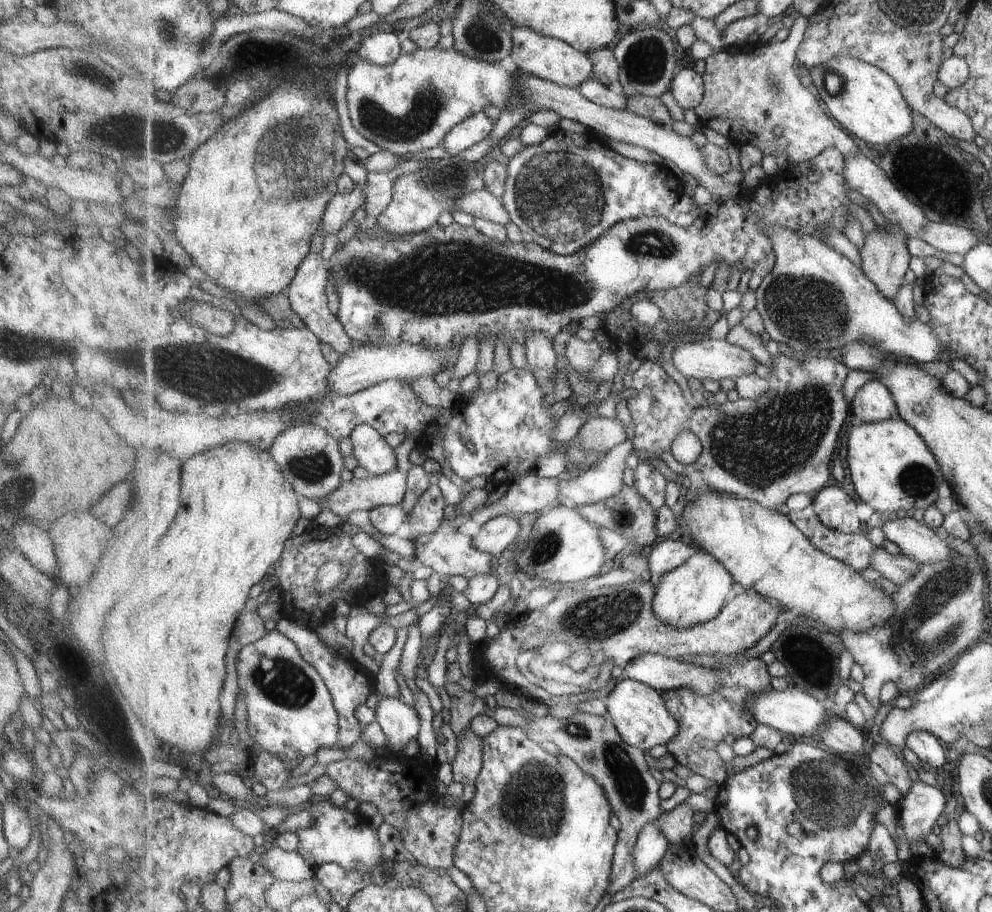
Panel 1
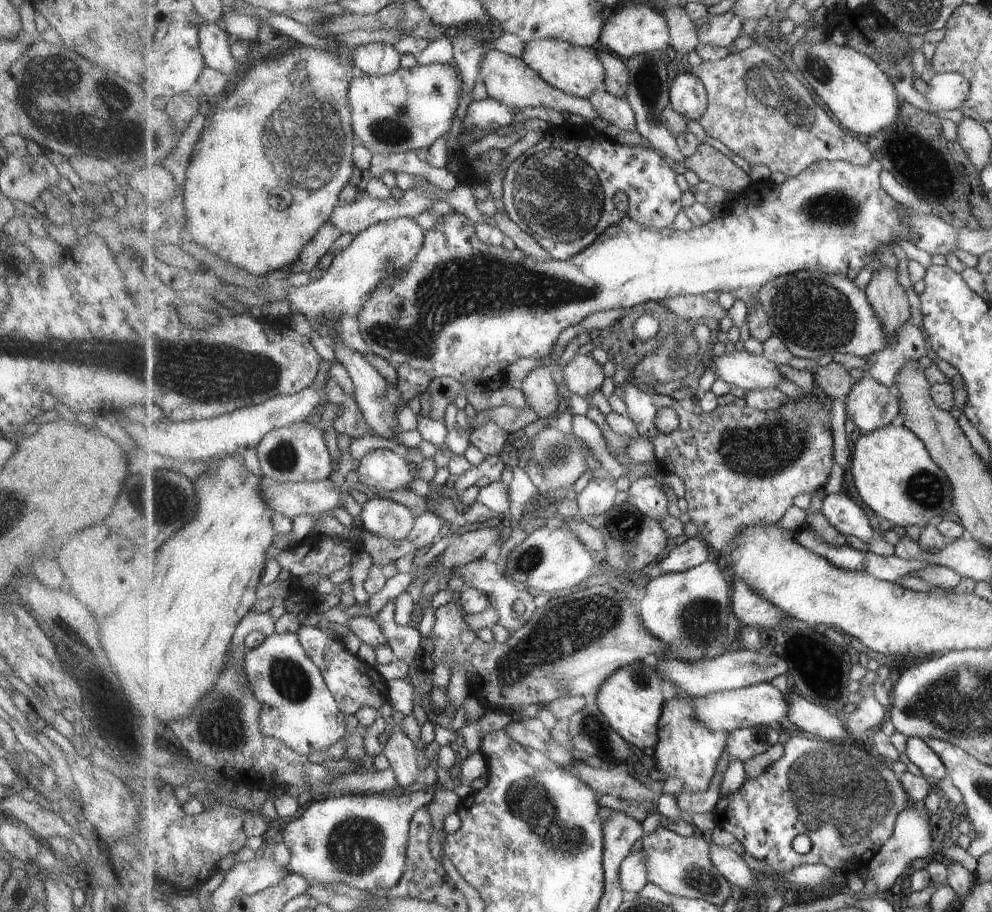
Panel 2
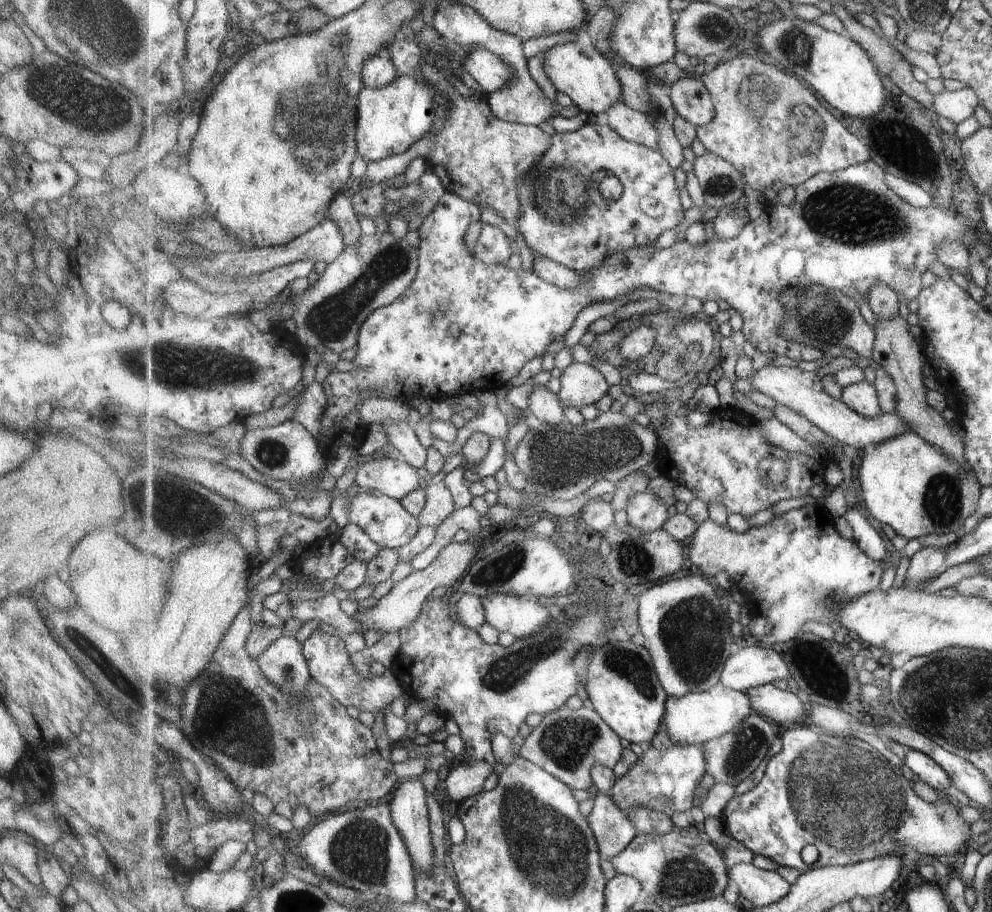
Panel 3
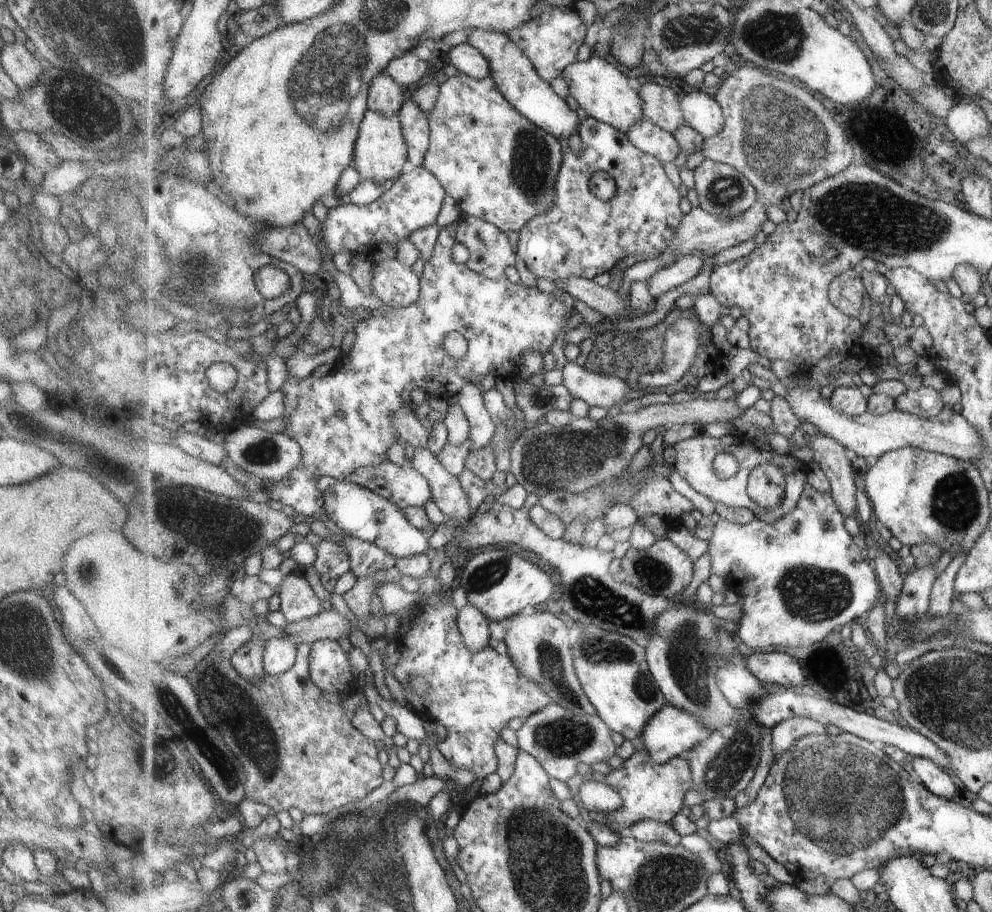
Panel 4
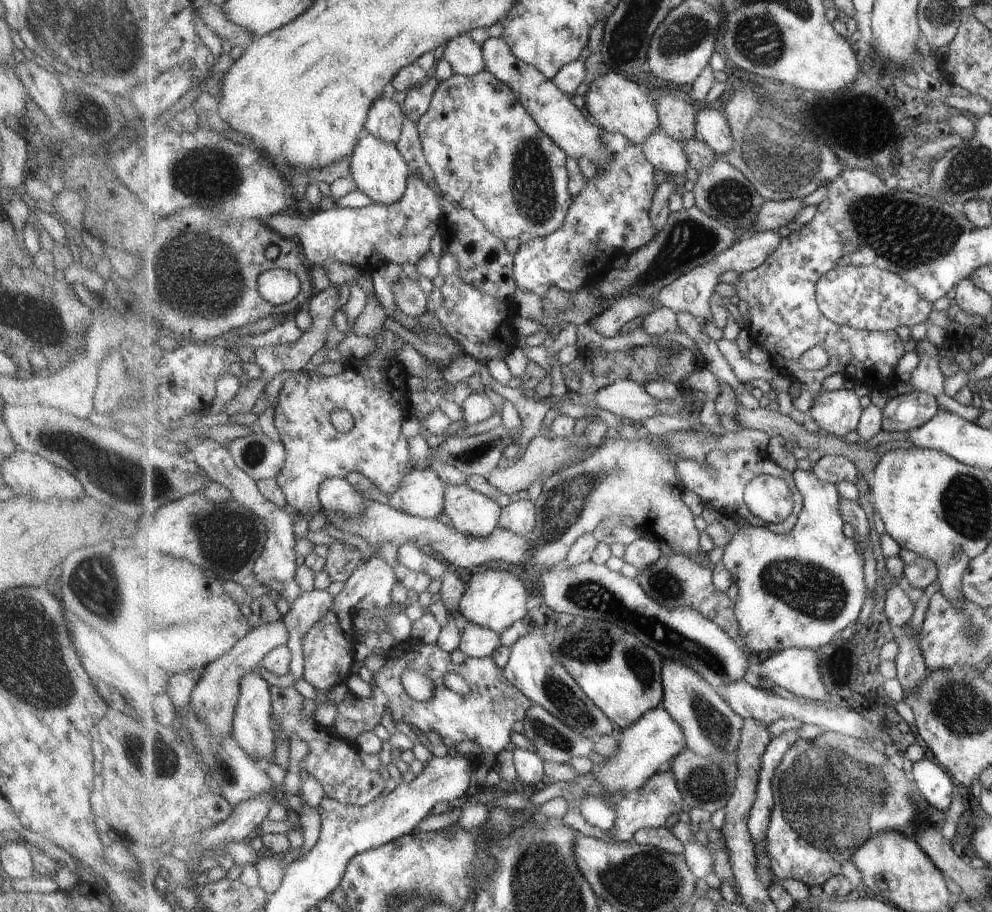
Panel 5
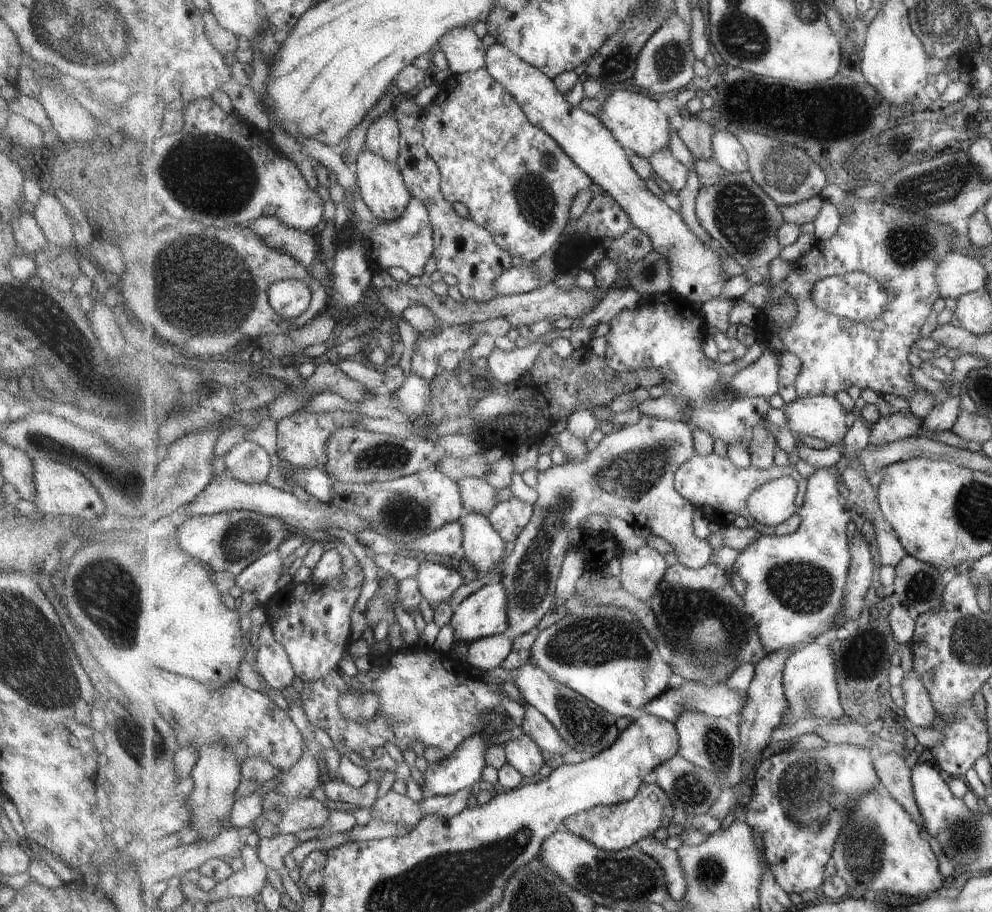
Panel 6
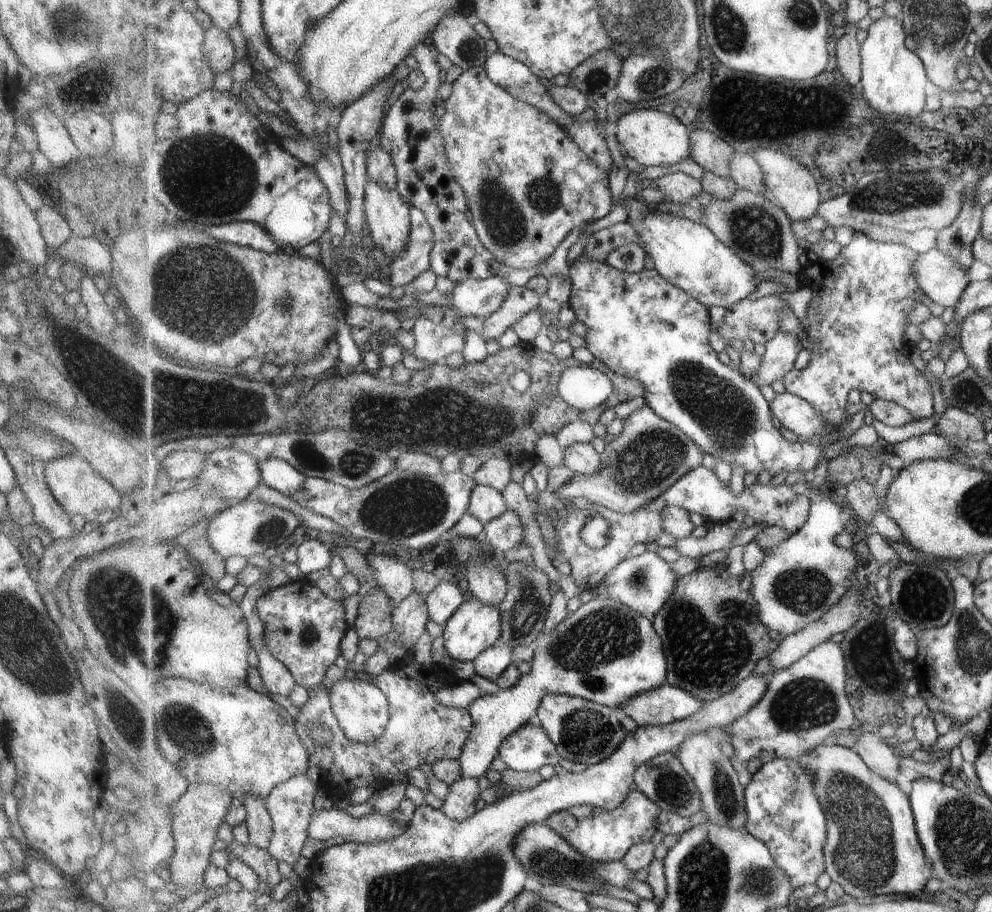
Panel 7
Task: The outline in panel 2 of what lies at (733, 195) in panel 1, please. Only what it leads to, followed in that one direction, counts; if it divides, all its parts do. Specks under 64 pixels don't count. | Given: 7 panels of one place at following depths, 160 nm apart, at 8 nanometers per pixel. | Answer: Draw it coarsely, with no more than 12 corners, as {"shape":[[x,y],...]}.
{"shape":[[493,49],[480,71],[488,96],[514,109],[567,111],[587,125],[591,100],[556,89],[522,58]]}

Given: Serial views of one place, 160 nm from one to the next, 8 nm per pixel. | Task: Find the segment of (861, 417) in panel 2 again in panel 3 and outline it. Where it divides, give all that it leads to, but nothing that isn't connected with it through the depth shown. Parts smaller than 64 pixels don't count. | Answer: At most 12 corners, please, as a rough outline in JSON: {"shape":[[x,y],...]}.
{"shape":[[853,383],[840,399],[867,418],[884,412],[873,383]]}

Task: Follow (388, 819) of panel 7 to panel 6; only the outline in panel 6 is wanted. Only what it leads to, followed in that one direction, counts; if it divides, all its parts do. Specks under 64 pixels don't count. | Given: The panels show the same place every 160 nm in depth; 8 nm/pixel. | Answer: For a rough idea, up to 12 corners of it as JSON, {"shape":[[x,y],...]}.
{"shape":[[274,790],[263,810],[279,807],[280,834],[323,828],[331,809],[316,799],[285,801]]}

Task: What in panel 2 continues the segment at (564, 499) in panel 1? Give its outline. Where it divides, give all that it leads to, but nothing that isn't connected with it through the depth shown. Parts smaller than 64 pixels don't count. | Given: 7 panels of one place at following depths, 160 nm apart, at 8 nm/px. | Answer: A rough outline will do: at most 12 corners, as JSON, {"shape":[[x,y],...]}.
{"shape":[[610,478],[594,479],[577,496],[582,519],[605,514],[619,491]]}

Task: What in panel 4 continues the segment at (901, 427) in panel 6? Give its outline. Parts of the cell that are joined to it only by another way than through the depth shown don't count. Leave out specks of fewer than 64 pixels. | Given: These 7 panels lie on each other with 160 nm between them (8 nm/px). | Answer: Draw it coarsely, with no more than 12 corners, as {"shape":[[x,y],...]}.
{"shape":[[935,388],[907,390],[896,408],[921,418],[936,417],[944,408]]}

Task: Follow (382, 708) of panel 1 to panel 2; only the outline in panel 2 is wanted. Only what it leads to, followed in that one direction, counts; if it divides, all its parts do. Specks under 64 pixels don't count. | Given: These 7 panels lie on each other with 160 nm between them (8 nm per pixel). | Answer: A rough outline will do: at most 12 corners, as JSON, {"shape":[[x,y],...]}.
{"shape":[[405,715],[388,717],[383,747],[398,786],[408,790],[423,776],[419,752],[403,732]]}

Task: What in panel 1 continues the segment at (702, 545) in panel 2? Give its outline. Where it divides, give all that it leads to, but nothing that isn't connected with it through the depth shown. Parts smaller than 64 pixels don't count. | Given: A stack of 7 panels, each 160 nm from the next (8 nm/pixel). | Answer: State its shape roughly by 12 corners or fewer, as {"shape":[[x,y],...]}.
{"shape":[[668,538],[644,564],[656,581],[688,562],[693,546]]}

